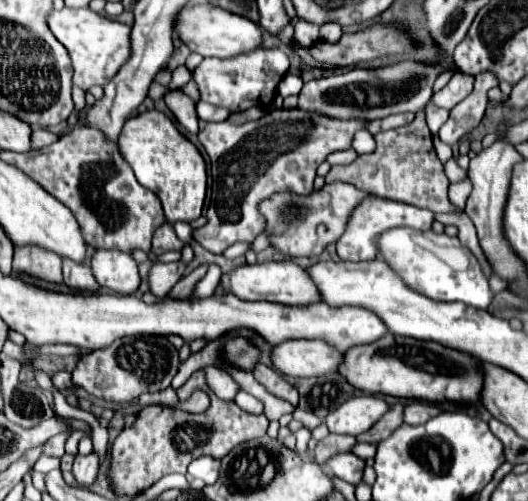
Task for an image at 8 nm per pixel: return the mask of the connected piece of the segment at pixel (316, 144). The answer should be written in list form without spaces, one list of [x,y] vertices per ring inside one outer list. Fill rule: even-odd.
[[[282,108],[282,110],[274,110],[274,112],[268,112],[266,116],[262,116],[260,120],[246,122],[246,124],[240,124],[240,126],[230,124],[230,122],[206,124],[206,128],[200,130],[198,140],[200,140],[200,144],[204,144],[204,150],[206,150],[208,156],[210,156],[210,166],[212,166],[212,200],[210,200],[210,202],[212,202],[212,206],[208,208],[208,224],[202,226],[202,228],[198,228],[198,230],[194,230],[194,240],[198,240],[198,242],[200,242],[206,250],[210,250],[212,254],[222,254],[222,252],[224,252],[228,246],[232,246],[234,242],[252,242],[252,240],[254,240],[260,232],[264,232],[264,228],[266,228],[266,220],[264,220],[264,216],[260,216],[258,204],[260,204],[264,198],[268,198],[268,196],[272,196],[272,194],[276,194],[276,192],[292,192],[292,194],[298,194],[298,196],[308,196],[308,194],[312,192],[312,184],[314,184],[314,178],[316,178],[316,168],[326,160],[326,156],[328,156],[330,152],[350,148],[354,132],[356,132],[358,128],[362,128],[362,126],[366,126],[364,120],[334,120],[334,118],[326,118],[326,116],[320,116],[320,114],[310,114],[310,112],[304,112],[304,110],[298,110],[298,108],[294,108],[294,110],[284,110],[284,108]]]

